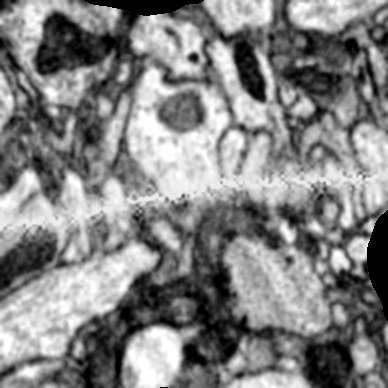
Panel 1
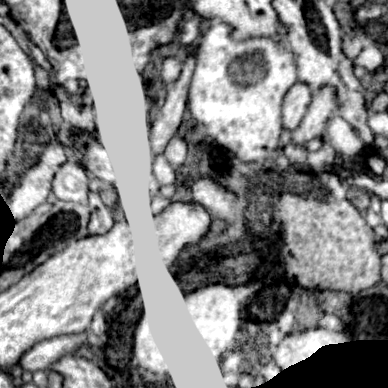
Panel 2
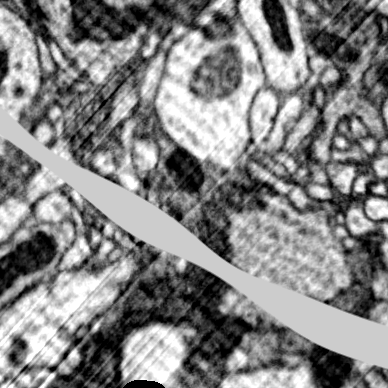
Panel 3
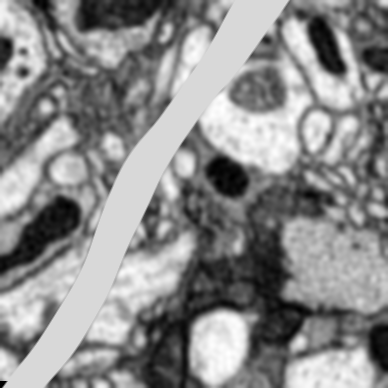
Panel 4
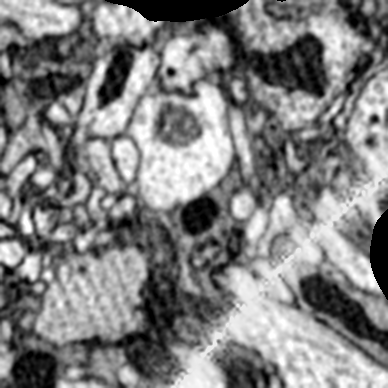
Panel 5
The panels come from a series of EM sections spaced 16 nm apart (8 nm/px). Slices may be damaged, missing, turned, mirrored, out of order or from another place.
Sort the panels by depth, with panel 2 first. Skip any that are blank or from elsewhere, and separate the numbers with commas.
2, 1, 5, 4, 3

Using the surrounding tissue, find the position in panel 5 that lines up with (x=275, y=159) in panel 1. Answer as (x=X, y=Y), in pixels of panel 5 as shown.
(x=82, y=165)

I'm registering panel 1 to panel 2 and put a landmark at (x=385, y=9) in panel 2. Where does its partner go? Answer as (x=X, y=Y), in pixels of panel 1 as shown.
(x=322, y=59)

